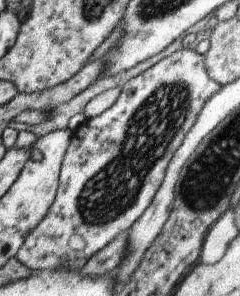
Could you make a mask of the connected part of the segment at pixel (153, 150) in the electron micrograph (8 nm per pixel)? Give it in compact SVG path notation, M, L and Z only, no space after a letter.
M184 47L173 52L122 86L121 95L111 108L99 116L86 119L79 126L72 134L63 158L55 201L45 218L25 238L25 243L16 255L21 264L33 272L61 268L83 269L91 256L133 227L152 204L163 183L169 162L177 148L181 147L187 132L193 128L197 114L221 87L209 78L204 61L205 55L193 48Z

